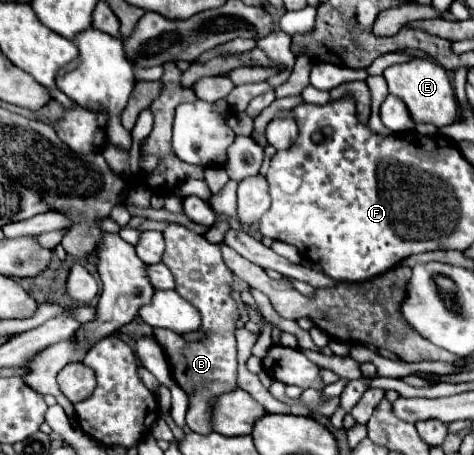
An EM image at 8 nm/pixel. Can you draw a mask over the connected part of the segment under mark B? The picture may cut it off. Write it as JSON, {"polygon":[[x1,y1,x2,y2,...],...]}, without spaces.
{"polygon":[[177,223,167,225,163,235,167,243,163,263,171,269,179,295,199,309,201,321,203,321,201,331,205,331,207,337,199,343,187,343,179,333,173,333,169,329,153,329,153,335,167,353,171,377,189,395,189,411,187,411,189,429,201,435,207,435,213,431,211,427,213,399,237,387,235,385,237,347,235,347,233,331,235,331,235,321,239,319,239,313,237,313,237,303,231,297,233,273,225,267,219,245,209,245,205,237,191,233,189,229]]}

